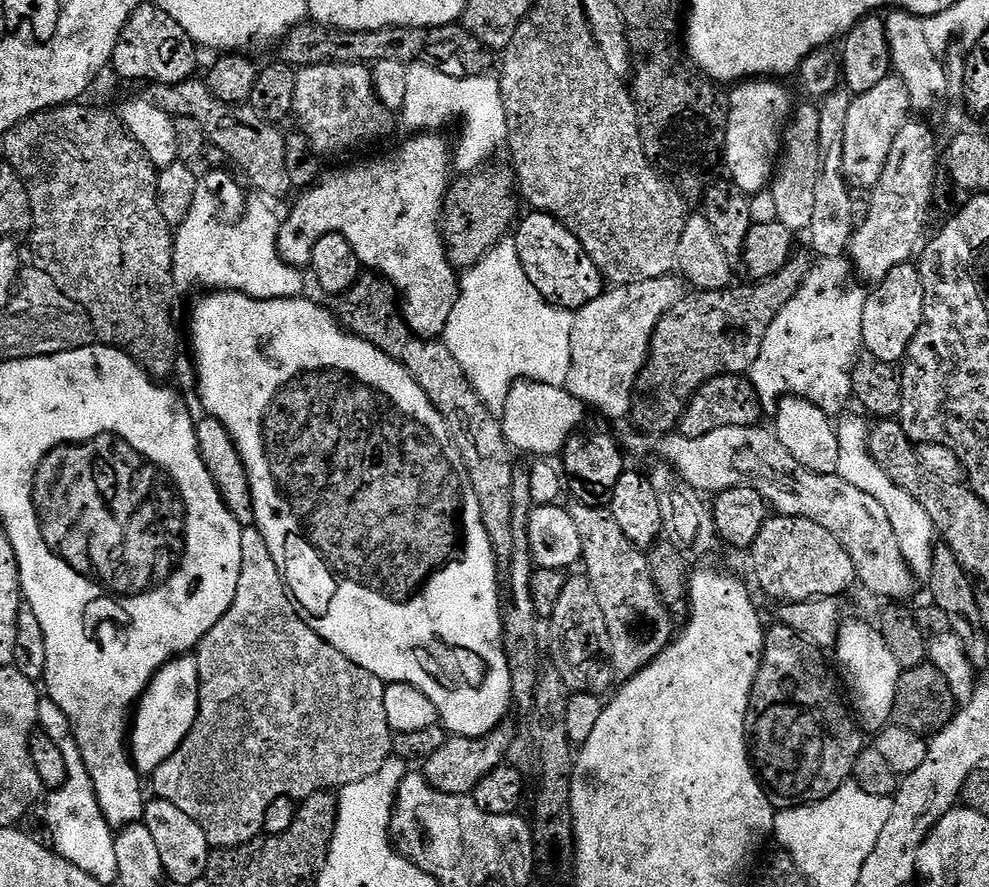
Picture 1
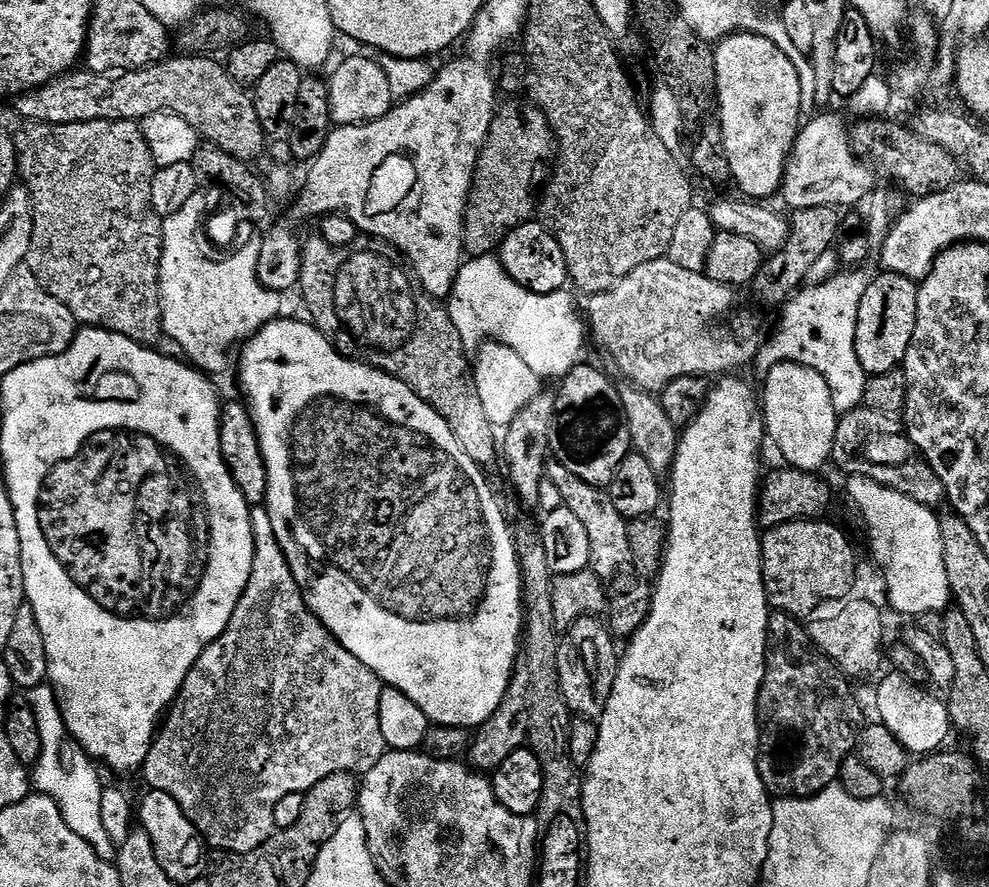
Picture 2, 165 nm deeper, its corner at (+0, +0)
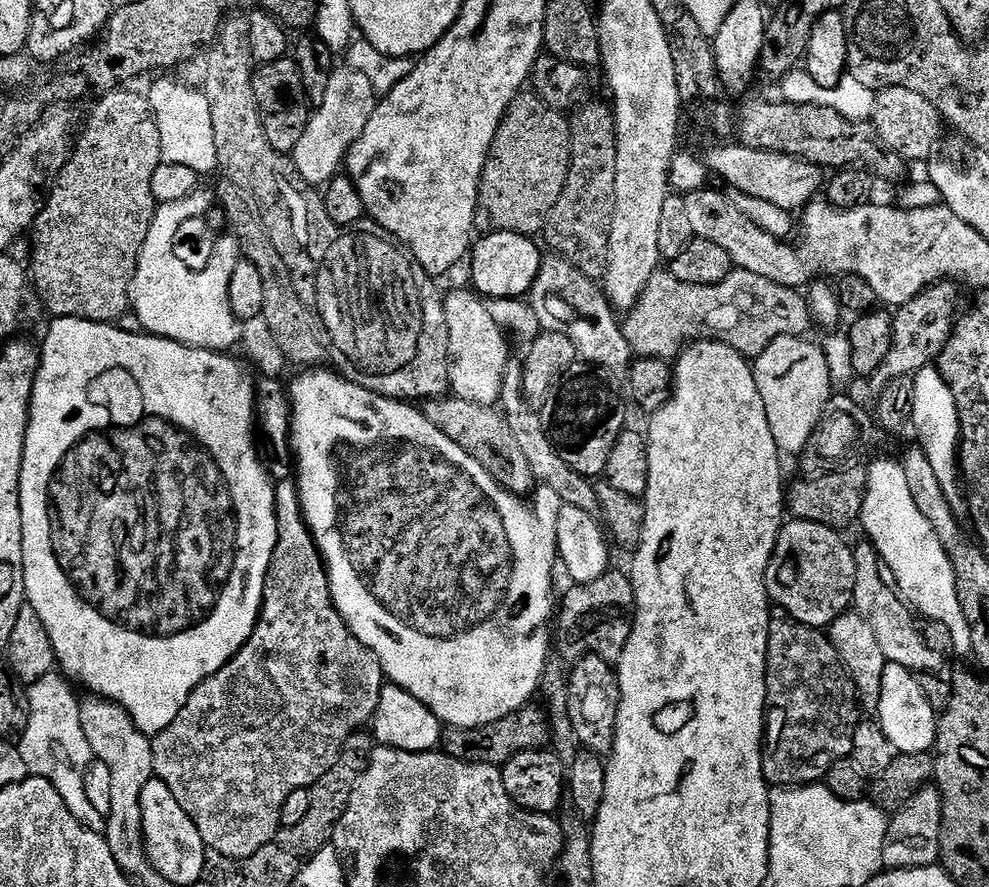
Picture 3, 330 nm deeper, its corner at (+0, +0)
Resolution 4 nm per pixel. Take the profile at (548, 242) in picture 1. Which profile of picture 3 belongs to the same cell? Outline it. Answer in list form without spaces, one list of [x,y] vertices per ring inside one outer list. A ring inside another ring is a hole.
[[[489,231],[475,241],[470,249],[472,260],[472,284],[481,297],[493,300],[519,300],[527,297],[538,278],[542,251],[530,236],[513,232]]]

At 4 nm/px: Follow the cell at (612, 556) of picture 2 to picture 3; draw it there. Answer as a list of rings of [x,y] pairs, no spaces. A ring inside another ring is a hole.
[[[518,358],[509,359],[504,375],[504,386],[498,401],[505,418],[508,420],[510,431],[513,432],[515,440],[520,443],[526,459],[530,462],[533,481],[544,483],[543,487],[551,492],[553,497],[561,505],[569,504],[578,510],[586,510],[593,514],[600,512],[600,503],[596,497],[596,484],[589,477],[578,474],[562,462],[558,450],[554,446],[550,435],[549,425],[535,412],[533,401],[524,394],[524,360]]]

